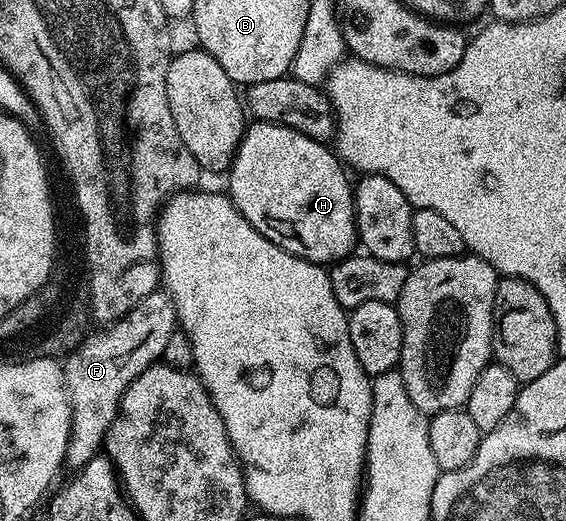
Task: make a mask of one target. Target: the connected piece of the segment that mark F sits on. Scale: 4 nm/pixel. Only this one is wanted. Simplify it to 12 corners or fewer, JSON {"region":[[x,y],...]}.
{"region":[[167,291],[63,360],[72,406],[64,458],[101,450],[120,398],[178,330]]}

